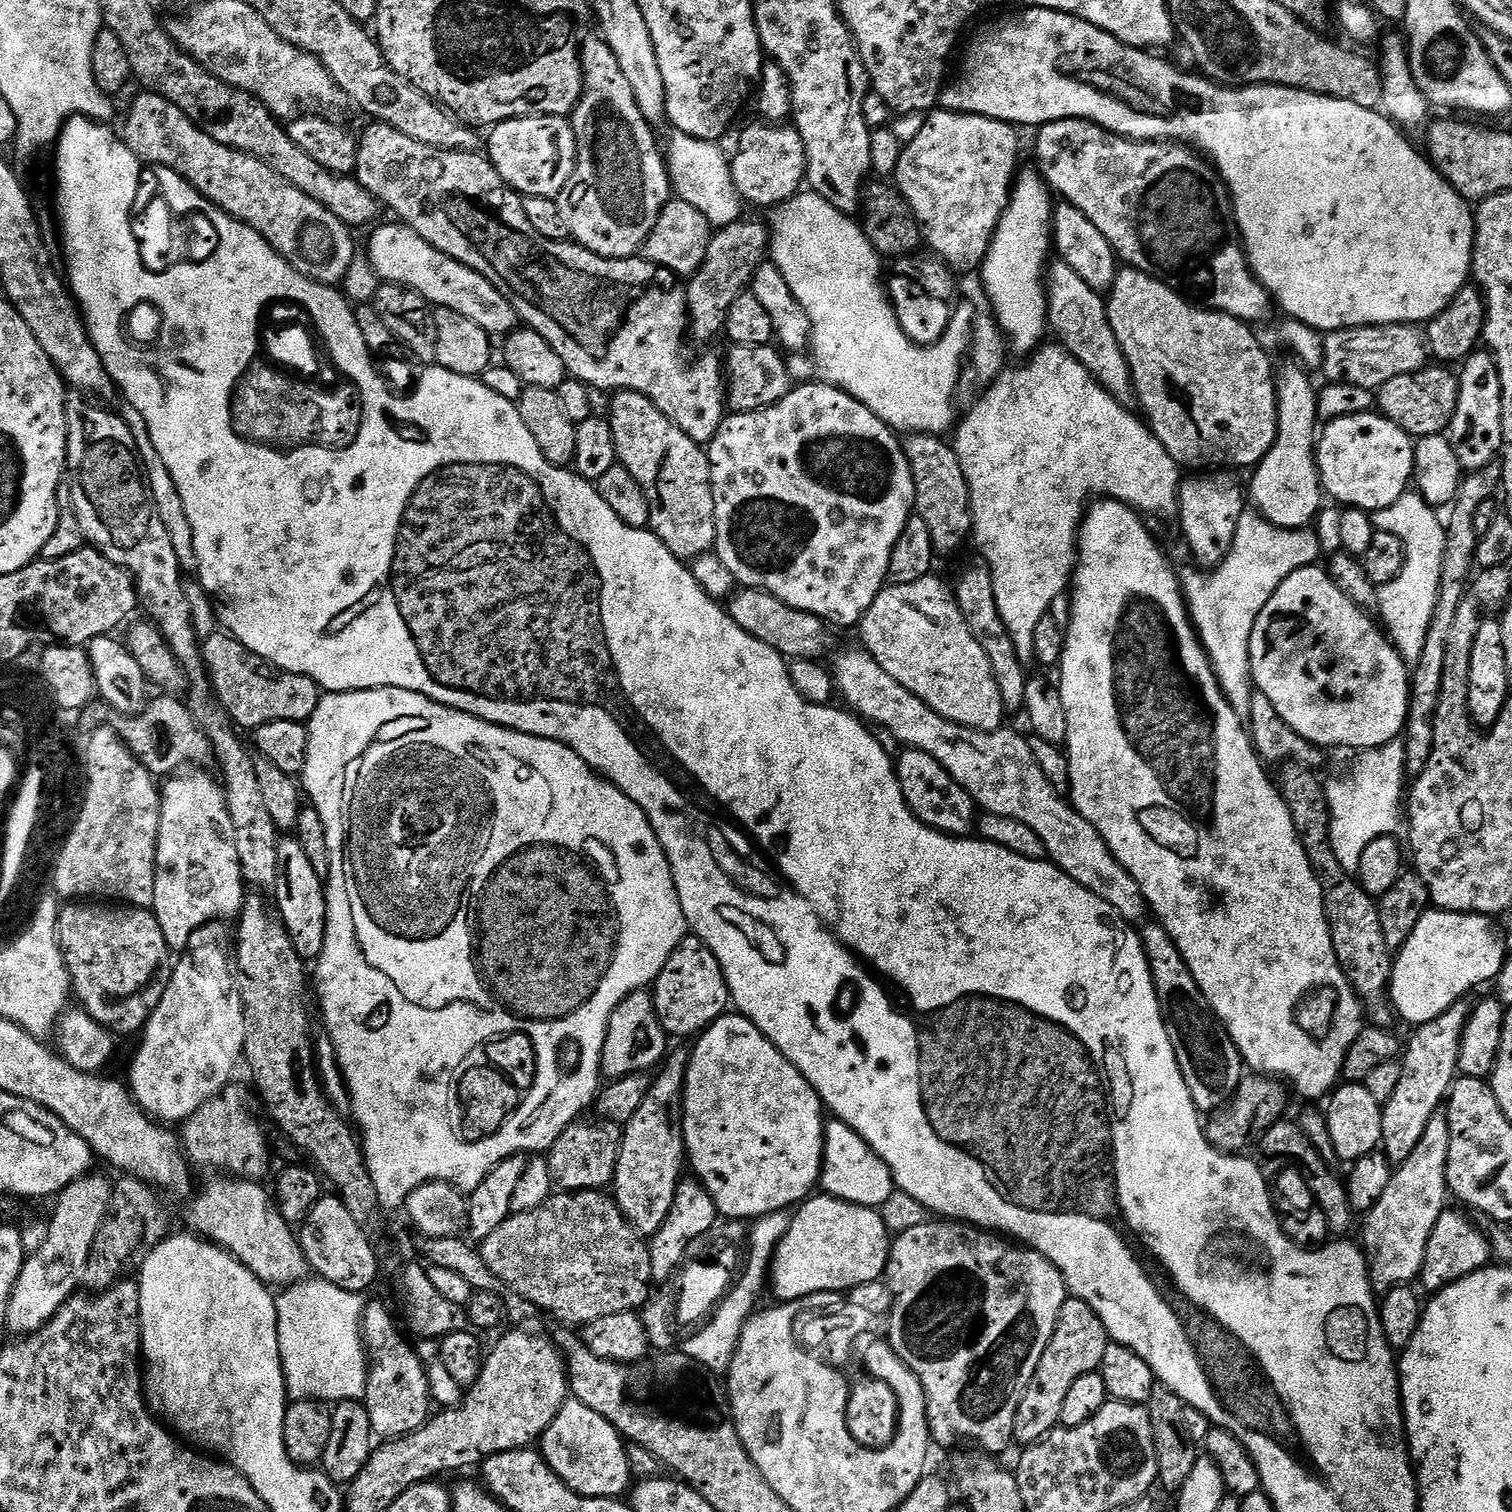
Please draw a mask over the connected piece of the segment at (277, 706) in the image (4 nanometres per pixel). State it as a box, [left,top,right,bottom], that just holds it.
[202,631,322,730]

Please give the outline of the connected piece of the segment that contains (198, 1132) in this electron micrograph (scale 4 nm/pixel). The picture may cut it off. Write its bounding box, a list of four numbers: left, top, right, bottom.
[180,1082,268,1182]

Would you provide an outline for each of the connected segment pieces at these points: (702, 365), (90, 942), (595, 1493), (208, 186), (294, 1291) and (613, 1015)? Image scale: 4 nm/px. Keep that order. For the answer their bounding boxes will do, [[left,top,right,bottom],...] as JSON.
[[354,122,724,446],[58,902,170,1035],[546,1398,634,1500],[122,90,358,285],[276,1278,370,1402],[602,982,662,1074]]

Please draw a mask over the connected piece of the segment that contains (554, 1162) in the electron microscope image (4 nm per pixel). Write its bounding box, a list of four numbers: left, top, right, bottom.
[544,1120,619,1191]

